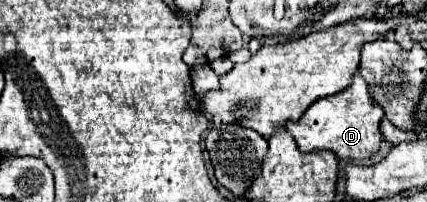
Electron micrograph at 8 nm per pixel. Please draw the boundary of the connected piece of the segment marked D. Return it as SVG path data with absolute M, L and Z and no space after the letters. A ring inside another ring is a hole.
M355 73L353 83L347 89L311 103L299 121L287 123L287 131L303 151L329 149L339 159L367 159L379 149L379 143L383 141L383 135L379 131L381 119L383 109L369 95L365 79Z

